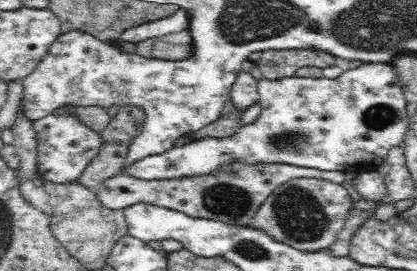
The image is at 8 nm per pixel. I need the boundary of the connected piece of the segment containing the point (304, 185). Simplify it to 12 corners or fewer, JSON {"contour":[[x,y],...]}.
{"contour":[[341,183],[281,184],[252,226],[303,251],[334,244],[352,209]]}

